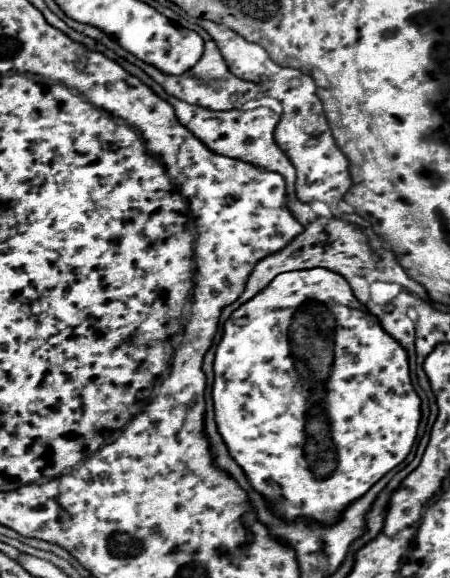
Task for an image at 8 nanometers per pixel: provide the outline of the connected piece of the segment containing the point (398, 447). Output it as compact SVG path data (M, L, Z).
M325 268L283 272L263 292L259 292L253 300L249 300L231 314L231 318L225 322L223 338L217 344L215 352L213 404L217 428L229 448L229 454L245 470L251 486L267 498L273 510L285 520L307 516L309 520L321 520L323 524L335 522L347 504L363 496L383 474L387 474L391 468L405 460L417 436L417 426L409 424L419 424L421 416L421 400L411 386L407 352L379 326L379 320L353 296L347 280Z

